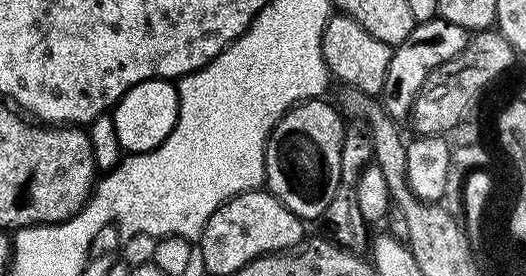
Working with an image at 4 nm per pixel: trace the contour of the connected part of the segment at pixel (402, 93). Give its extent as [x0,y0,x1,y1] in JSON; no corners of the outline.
[378,16,470,120]

